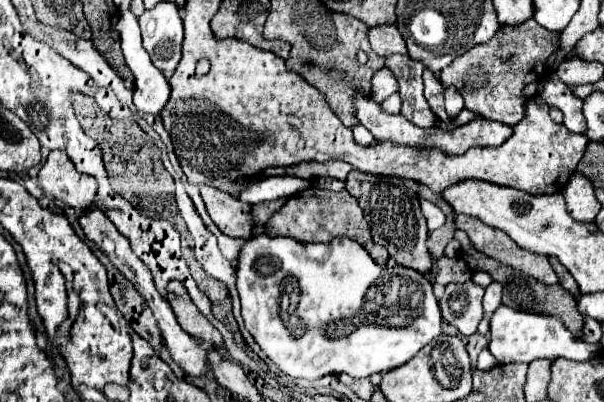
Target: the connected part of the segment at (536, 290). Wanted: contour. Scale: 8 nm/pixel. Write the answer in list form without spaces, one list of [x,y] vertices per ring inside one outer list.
[[[455,231],[455,239],[461,243],[461,253],[459,257],[465,259],[465,263],[469,265],[471,271],[487,271],[491,275],[493,281],[501,283],[503,285],[503,305],[511,307],[511,309],[517,309],[517,311],[529,311],[529,313],[537,313],[537,315],[553,315],[553,317],[559,317],[565,327],[573,333],[575,339],[581,339],[583,337],[583,315],[577,311],[577,303],[575,303],[575,297],[565,291],[561,285],[545,285],[533,277],[527,277],[523,275],[521,271],[513,269],[513,267],[507,267],[507,265],[501,265],[497,263],[495,259],[483,255],[481,251],[477,251],[473,247],[473,243],[469,241],[469,237],[465,235],[465,231]]]

